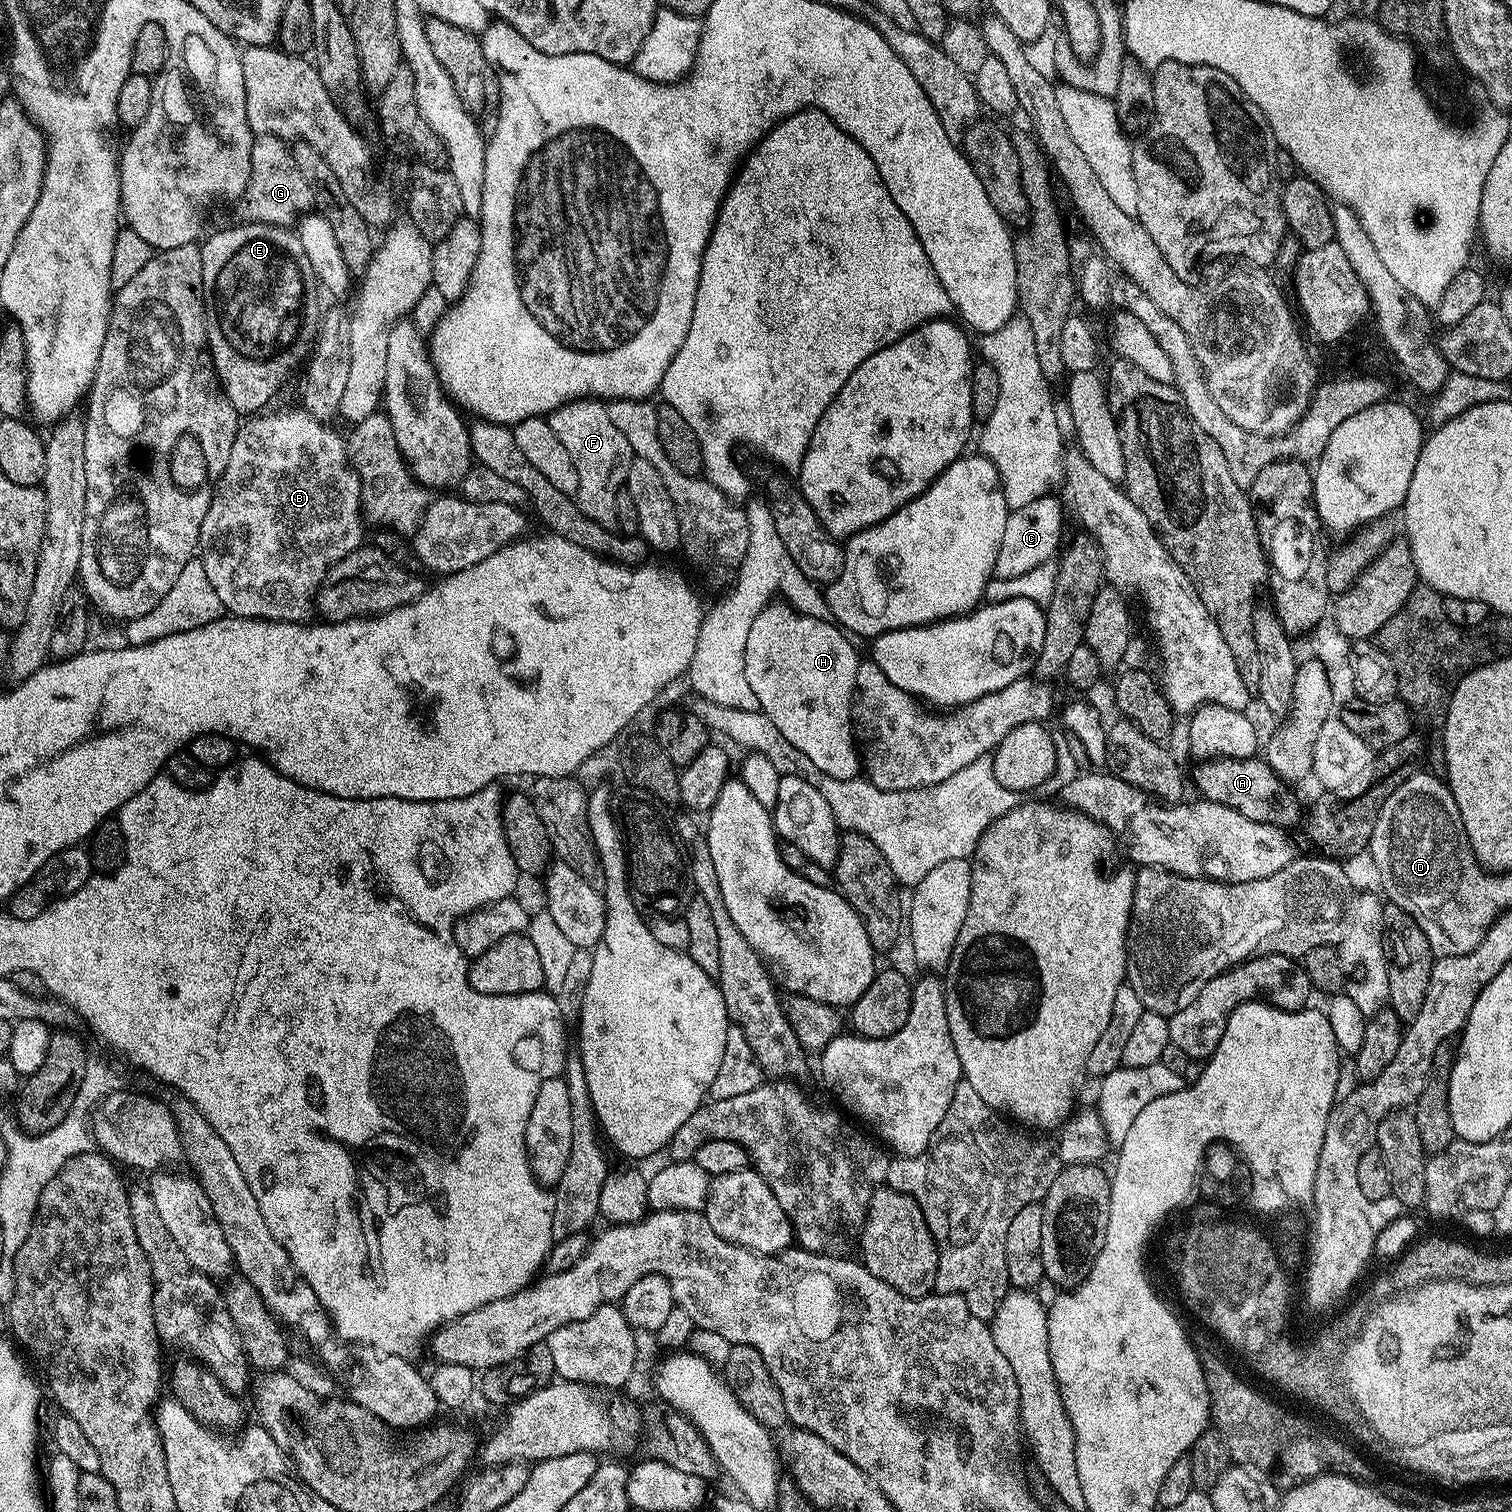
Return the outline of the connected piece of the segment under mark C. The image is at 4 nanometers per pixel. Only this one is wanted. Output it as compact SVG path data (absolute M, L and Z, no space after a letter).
M1052 494L1036 498L1029 505L1011 509L993 575L1000 580L1009 580L1029 573L1036 566L1049 563L1057 555L1056 548L1062 532L1062 510L1064 506L1061 499Z

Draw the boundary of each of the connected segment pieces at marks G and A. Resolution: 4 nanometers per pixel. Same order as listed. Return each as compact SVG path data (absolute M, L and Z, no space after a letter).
M256 136L253 139L252 153L250 154L250 178L246 182L244 191L238 201L238 207L240 207L239 219L253 224L288 226L301 214L307 213L311 209L308 208L311 204L313 207L312 187L308 185L306 178L302 178L302 174L292 157L292 148L276 136Z
M1255 756L1250 759L1211 757L1200 762L1193 774L1199 795L1208 801L1230 806L1251 821L1274 824L1282 828L1296 822L1296 808L1288 799L1287 788L1269 761Z

